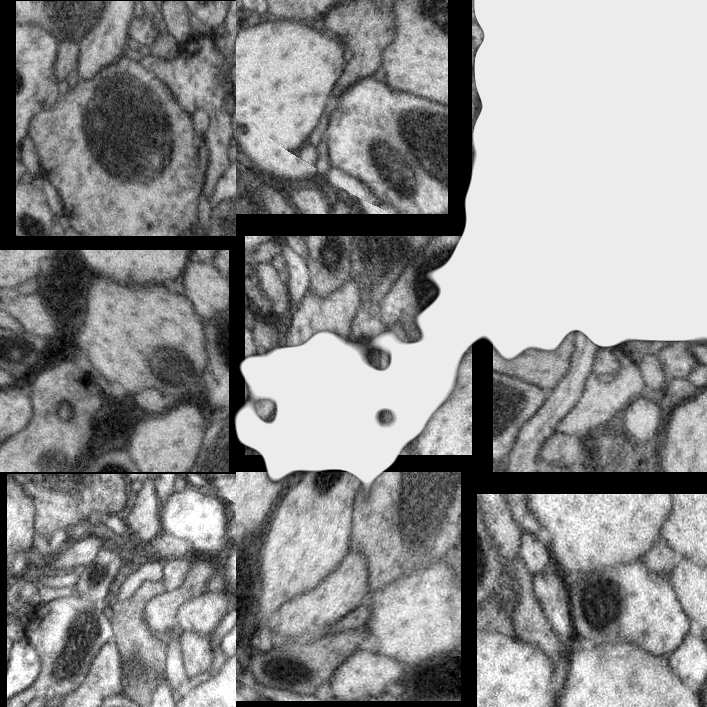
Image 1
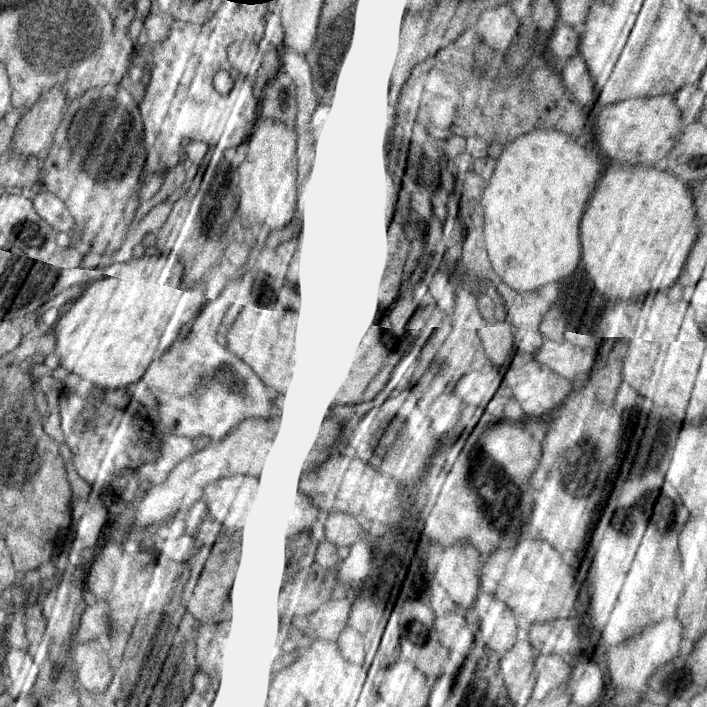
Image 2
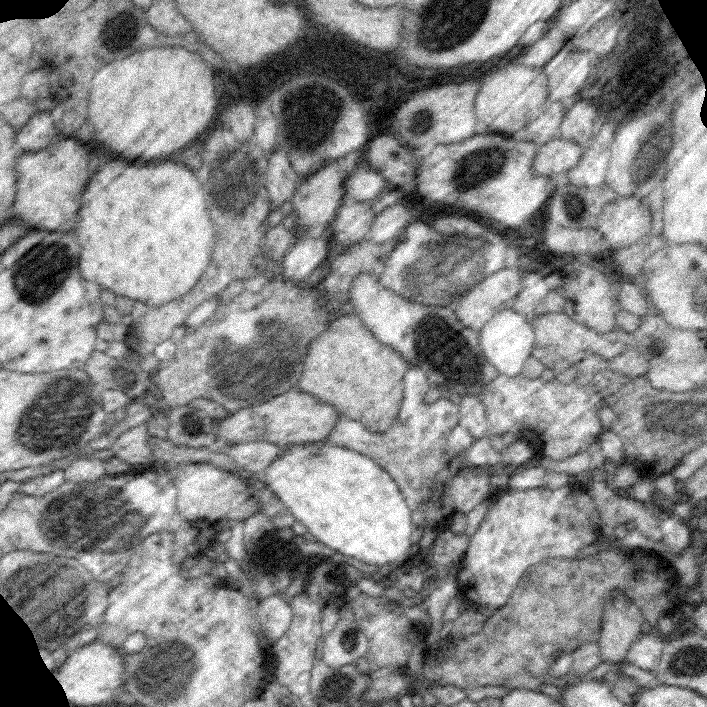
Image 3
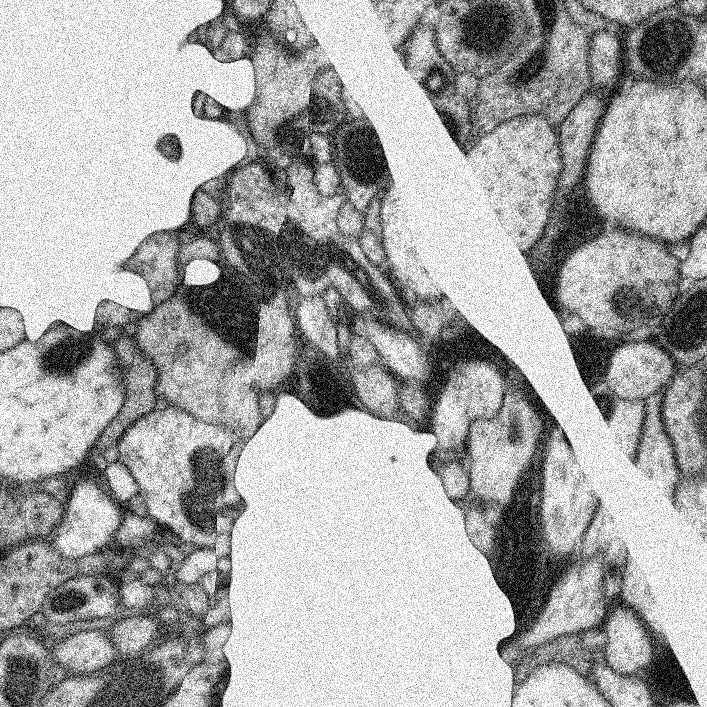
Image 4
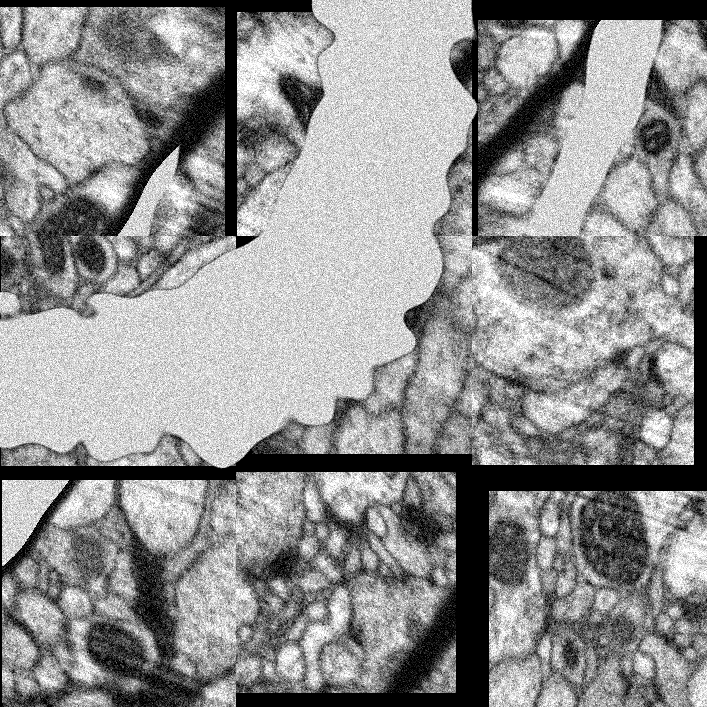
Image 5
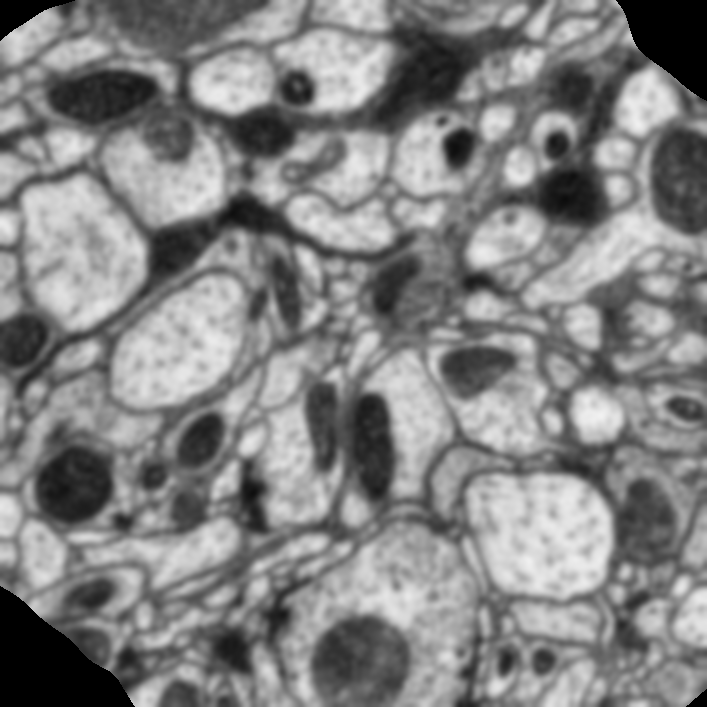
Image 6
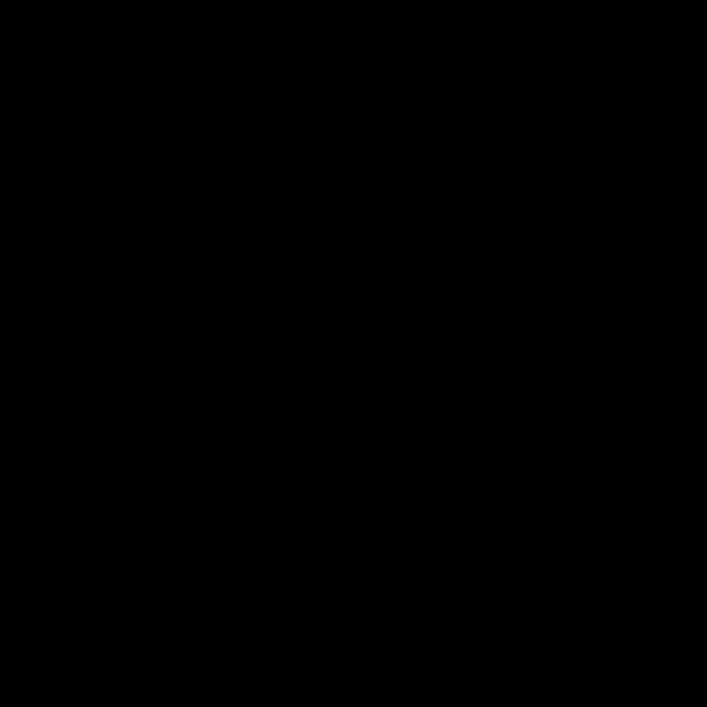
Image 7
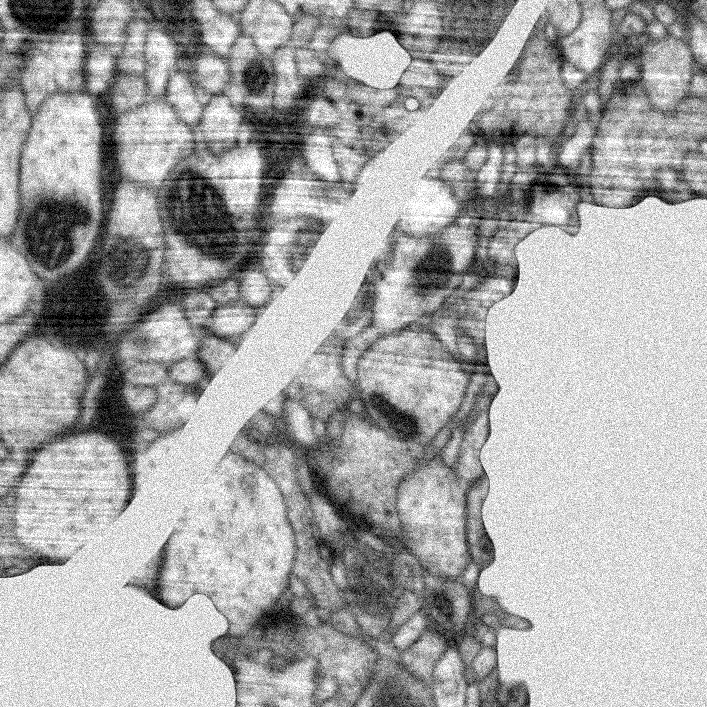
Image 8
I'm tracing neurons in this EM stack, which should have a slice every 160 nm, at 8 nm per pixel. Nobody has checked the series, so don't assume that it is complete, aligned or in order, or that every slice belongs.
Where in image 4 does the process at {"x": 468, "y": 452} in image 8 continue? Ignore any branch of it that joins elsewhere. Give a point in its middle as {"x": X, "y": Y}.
{"x": 193, "y": 478}

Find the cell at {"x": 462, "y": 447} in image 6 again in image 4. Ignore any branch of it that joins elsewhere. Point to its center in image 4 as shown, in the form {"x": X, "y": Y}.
{"x": 141, "y": 376}

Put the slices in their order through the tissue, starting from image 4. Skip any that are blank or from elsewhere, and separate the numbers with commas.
4, 6, 1, 2, 8, 5, 3

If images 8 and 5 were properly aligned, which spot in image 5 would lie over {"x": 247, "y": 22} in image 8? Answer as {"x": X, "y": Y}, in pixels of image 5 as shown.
{"x": 649, "y": 206}

